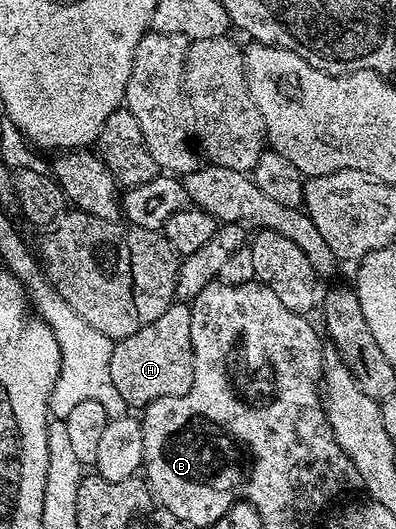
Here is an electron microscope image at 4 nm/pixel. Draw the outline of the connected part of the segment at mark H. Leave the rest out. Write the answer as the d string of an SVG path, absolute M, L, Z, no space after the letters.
M184 301L173 302L150 325L119 340L110 353L110 381L129 408L143 409L162 397L182 397L190 393L196 376L193 343L190 341L191 306Z

